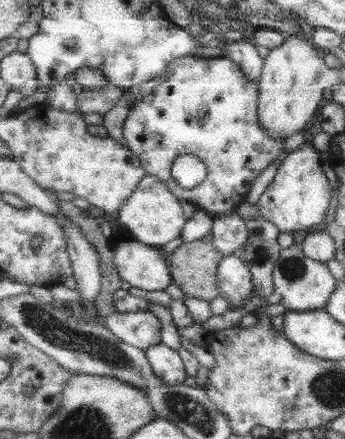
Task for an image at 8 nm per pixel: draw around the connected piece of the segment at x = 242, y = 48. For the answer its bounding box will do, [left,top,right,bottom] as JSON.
[224,38,265,84]

